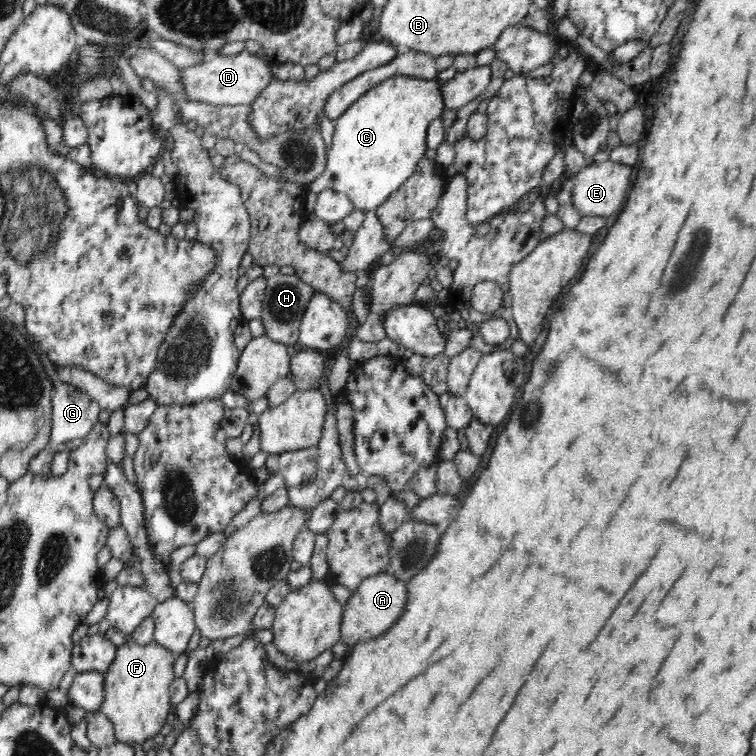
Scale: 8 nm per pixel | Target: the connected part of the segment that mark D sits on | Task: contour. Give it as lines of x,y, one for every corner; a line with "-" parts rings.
248,49
234,56
213,54
204,58
204,62
200,64
195,63
194,66
180,68
180,81
190,101
205,102
214,106
250,105
275,79
271,64
269,60
258,57

